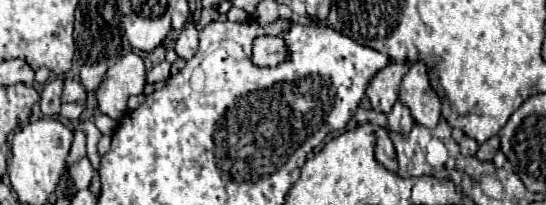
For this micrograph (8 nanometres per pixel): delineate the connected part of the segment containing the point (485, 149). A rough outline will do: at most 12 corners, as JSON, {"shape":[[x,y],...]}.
{"shape":[[499,137],[485,141],[475,157],[491,161],[499,151]]}

